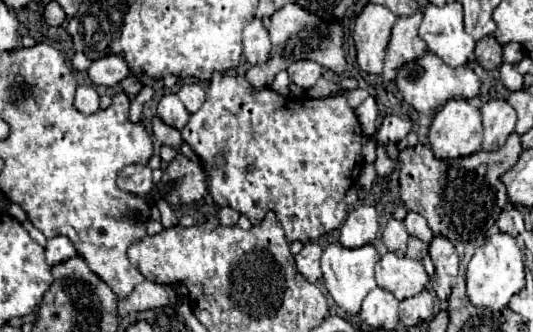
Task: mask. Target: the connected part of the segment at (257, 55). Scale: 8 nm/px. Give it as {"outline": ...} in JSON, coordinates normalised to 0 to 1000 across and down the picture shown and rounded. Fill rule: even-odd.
{"outline":[[[477,54],[458,84],[458,169],[469,193],[492,193],[507,169],[507,114],[492,60]]]}

